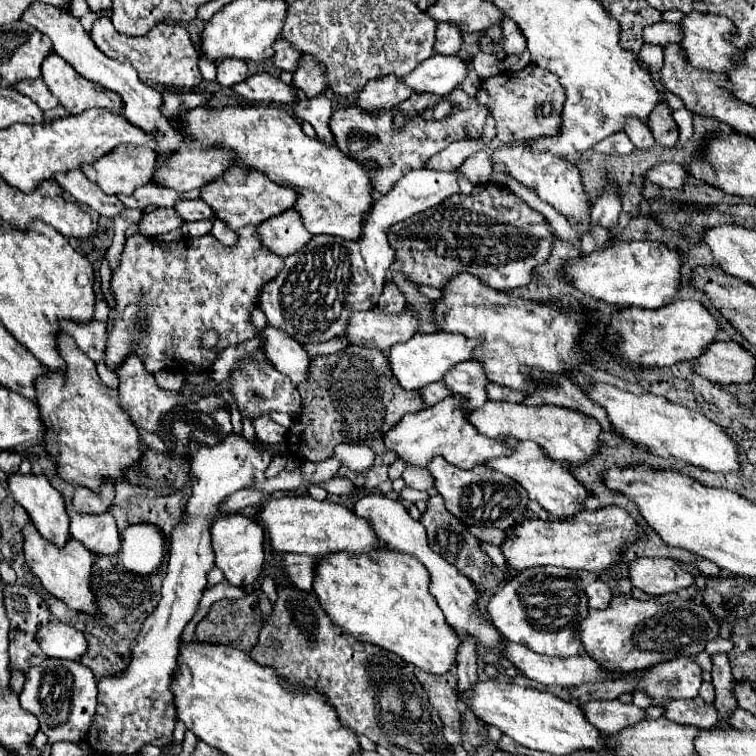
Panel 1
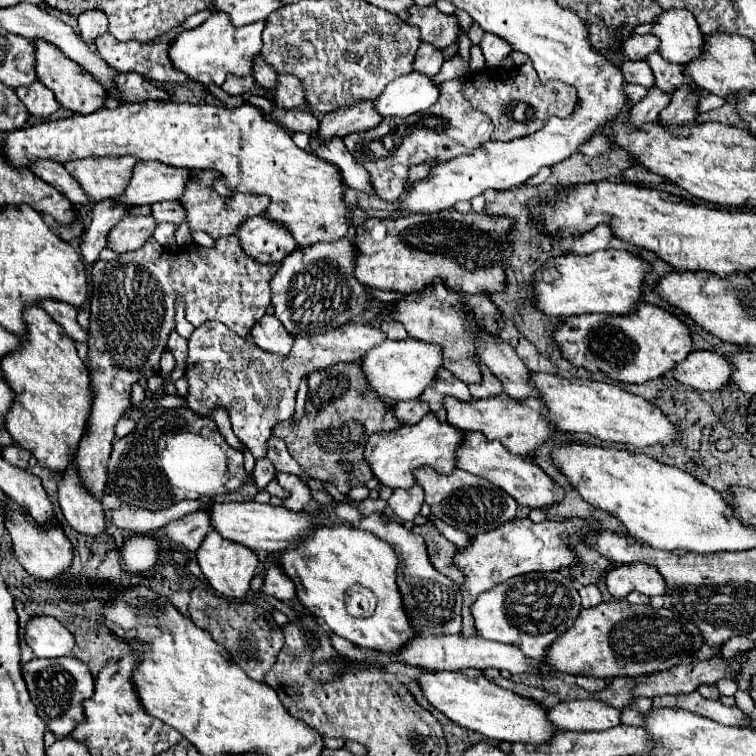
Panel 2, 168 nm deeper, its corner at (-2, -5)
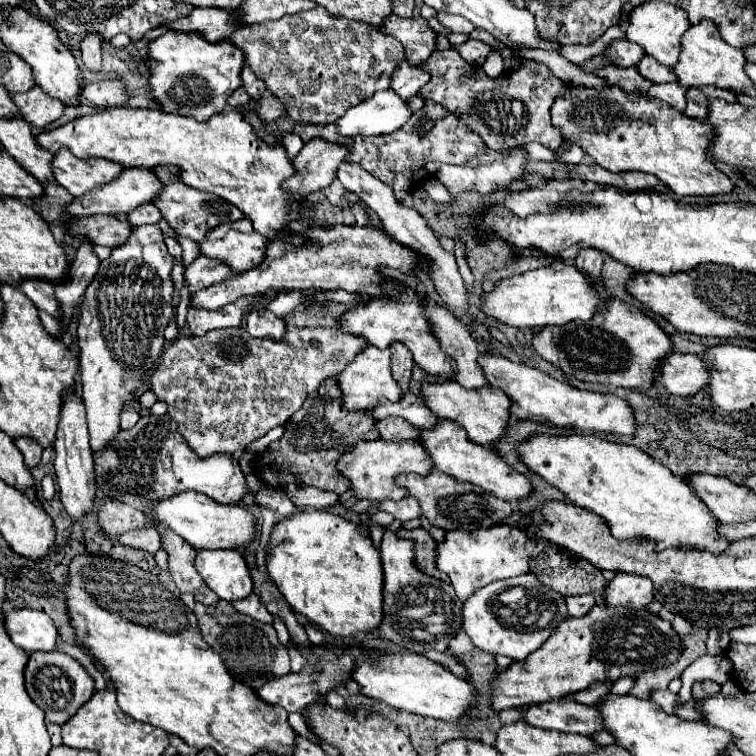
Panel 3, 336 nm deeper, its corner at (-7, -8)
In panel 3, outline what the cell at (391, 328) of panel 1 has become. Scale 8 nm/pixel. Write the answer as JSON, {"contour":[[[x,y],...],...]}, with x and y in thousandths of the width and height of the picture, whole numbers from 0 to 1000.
{"contour":[[[324,433],[284,435],[266,446],[237,443],[231,454],[218,459],[213,475],[208,478],[200,496],[200,515],[224,536],[224,549],[237,560],[237,573],[263,604],[284,599],[306,599],[311,604],[319,602],[329,586],[351,578],[361,565],[380,560],[385,549],[396,544],[406,520],[417,517],[425,504],[446,499],[451,488],[459,485],[459,478],[464,478],[464,472],[478,467],[485,456],[483,446],[430,433],[382,435],[372,451],[337,448]]]}

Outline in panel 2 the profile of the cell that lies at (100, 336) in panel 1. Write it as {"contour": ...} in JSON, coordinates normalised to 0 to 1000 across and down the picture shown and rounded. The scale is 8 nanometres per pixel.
{"contour":[[[58,394],[56,397],[56,407],[85,434],[85,439],[95,447],[95,450],[106,450],[114,452],[114,437],[106,434],[106,429],[101,426],[101,407],[87,402],[87,399],[77,399],[69,394]]]}

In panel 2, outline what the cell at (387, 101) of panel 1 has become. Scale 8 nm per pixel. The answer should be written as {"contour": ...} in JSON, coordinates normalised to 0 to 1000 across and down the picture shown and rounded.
{"contour":[[[479,135],[479,140],[463,140],[463,146],[444,146],[431,151],[423,159],[421,185],[429,190],[439,183],[458,183],[463,177],[476,177],[495,169],[505,156],[500,151],[489,151],[489,135]]]}

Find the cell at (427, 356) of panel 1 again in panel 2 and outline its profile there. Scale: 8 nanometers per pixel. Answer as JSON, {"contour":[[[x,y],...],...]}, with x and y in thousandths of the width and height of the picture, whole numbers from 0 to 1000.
{"contour":[[[545,447],[521,452],[508,450],[503,458],[489,460],[484,471],[476,479],[476,487],[481,492],[481,500],[487,503],[489,513],[500,521],[500,526],[508,534],[524,534],[532,529],[548,529],[553,526],[561,513],[574,503],[574,495],[585,484],[585,460],[569,458],[563,452],[548,452]]]}

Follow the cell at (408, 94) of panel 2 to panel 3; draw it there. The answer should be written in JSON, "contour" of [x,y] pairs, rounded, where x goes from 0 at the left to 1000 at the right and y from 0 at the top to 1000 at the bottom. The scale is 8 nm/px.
{"contour":[[[517,118],[499,120],[491,131],[464,142],[448,160],[448,176],[459,181],[470,179],[509,179],[520,176],[544,155],[544,142],[530,128],[522,128]]]}

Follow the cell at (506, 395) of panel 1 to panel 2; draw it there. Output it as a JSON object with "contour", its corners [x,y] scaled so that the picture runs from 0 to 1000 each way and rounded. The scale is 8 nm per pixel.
{"contour":[[[630,471],[627,474],[630,476],[630,481],[635,484],[635,489],[638,489],[638,505],[635,508],[622,508],[619,513],[622,513],[622,521],[632,529],[632,526],[646,526],[646,524],[656,524],[656,521],[661,521],[664,519],[664,508],[659,505],[659,500],[653,500],[651,495],[648,495],[648,489],[638,481],[638,476]]]}

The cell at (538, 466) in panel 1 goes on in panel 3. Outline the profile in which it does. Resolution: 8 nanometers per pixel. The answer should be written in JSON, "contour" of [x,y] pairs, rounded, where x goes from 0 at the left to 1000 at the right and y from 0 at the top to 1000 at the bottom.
{"contour":[[[586,554],[573,567],[560,567],[554,581],[560,591],[567,597],[567,602],[573,604],[575,618],[607,636],[620,636],[626,642],[634,642],[665,663],[692,663],[708,655],[705,639],[697,628],[681,623],[671,610],[665,610],[665,604],[652,591],[628,589],[618,578],[618,573],[612,573],[612,565],[602,562],[599,557]]]}

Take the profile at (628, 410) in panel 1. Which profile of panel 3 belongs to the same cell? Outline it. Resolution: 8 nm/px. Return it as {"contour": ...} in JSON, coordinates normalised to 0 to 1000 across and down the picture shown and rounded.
{"contour":[[[634,470],[634,483],[647,501],[649,509],[665,515],[676,528],[676,549],[692,557],[710,557],[710,560],[729,560],[734,565],[758,565],[774,567],[782,573],[806,573],[806,575],[835,575],[840,573],[840,546],[835,546],[835,536],[824,530],[824,525],[813,525],[811,520],[790,520],[790,517],[771,517],[755,512],[747,504],[737,504],[729,496],[692,483],[679,480],[671,472]]]}

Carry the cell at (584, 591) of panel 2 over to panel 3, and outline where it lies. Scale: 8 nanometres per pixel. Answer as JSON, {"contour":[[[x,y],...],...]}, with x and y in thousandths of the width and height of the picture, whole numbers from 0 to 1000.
{"contour":[[[763,787],[750,790],[750,806],[755,816],[771,816],[787,800],[787,787]]]}

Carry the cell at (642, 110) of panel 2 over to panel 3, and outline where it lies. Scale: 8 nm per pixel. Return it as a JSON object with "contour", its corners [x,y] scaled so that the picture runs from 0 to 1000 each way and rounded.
{"contour":[[[874,110],[874,112],[861,112],[861,118],[856,120],[856,128],[882,131],[888,142],[893,142],[896,147],[906,147],[906,139],[909,139],[906,123],[909,123],[909,115],[898,110]]]}

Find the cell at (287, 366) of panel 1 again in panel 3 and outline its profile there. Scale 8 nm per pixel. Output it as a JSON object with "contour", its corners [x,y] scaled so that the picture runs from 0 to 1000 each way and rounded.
{"contour":[[[343,406],[327,417],[327,438],[332,440],[332,446],[369,451],[380,440],[380,430],[374,422],[369,422],[356,409]]]}

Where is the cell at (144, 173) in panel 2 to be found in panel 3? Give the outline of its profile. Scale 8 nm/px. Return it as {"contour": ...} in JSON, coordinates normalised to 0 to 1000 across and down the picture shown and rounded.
{"contour":[[[173,221],[173,224],[163,224],[163,229],[147,239],[144,245],[136,245],[120,255],[112,255],[110,261],[99,261],[97,269],[89,274],[89,279],[99,287],[115,287],[115,284],[155,284],[155,282],[173,282],[176,276],[187,274],[189,269],[200,269],[210,253],[216,253],[216,239],[210,239],[210,234],[205,234],[205,229],[200,224],[184,224],[184,221]]]}

